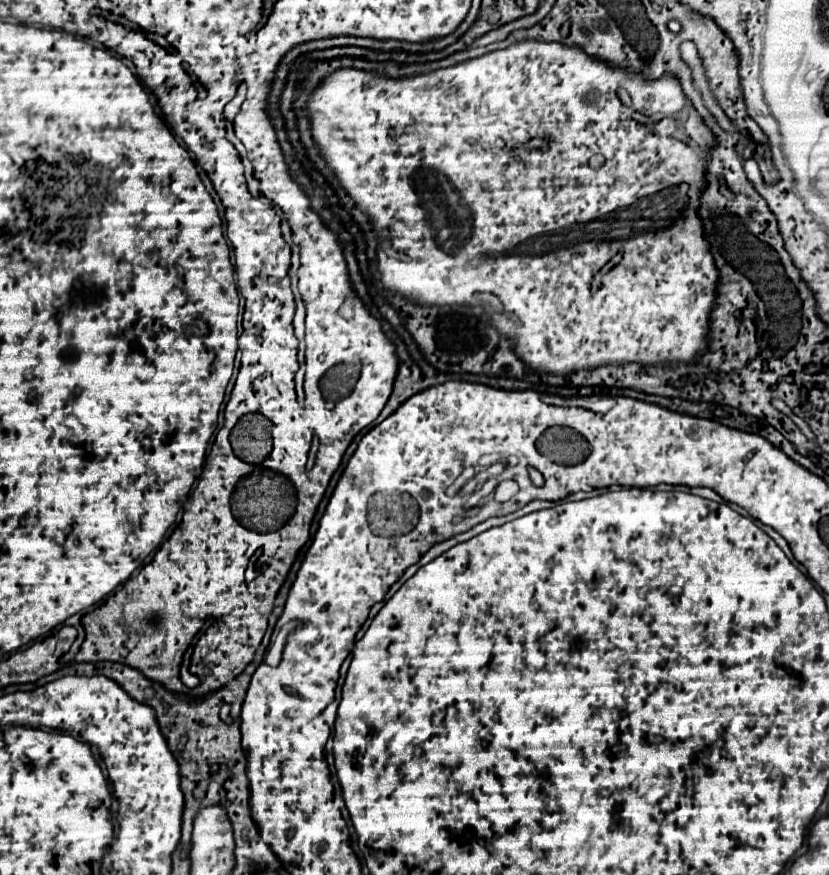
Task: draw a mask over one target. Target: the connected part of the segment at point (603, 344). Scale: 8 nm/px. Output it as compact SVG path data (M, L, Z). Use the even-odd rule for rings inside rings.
M525 39L513 43L507 49L491 51L481 57L415 77L391 79L387 75L375 75L365 69L341 67L313 89L307 101L307 113L311 123L311 137L319 147L323 161L331 167L335 177L339 177L343 191L355 201L355 205L359 205L359 209L363 209L367 217L371 217L371 225L375 225L379 237L377 267L381 273L381 283L387 291L425 307L475 307L475 293L491 293L499 297L501 305L485 307L485 313L501 337L505 337L505 331L515 333L513 351L535 373L571 375L579 369L595 369L599 365L671 365L671 361L689 363L707 351L709 319L711 309L715 307L719 269L715 269L715 261L703 237L699 207L707 189L703 169L707 169L707 157L711 157L711 149L717 139L689 97L683 93L681 81L673 73L665 73L655 81L647 81L641 73L619 69L607 61L599 61L597 57L583 53L579 45L557 45ZM533 137L545 137L547 143L541 149L527 151L525 143ZM595 153L605 157L605 165L599 169L591 169L587 165L589 157ZM679 185L687 185L687 197L657 197L663 193L663 189Z

